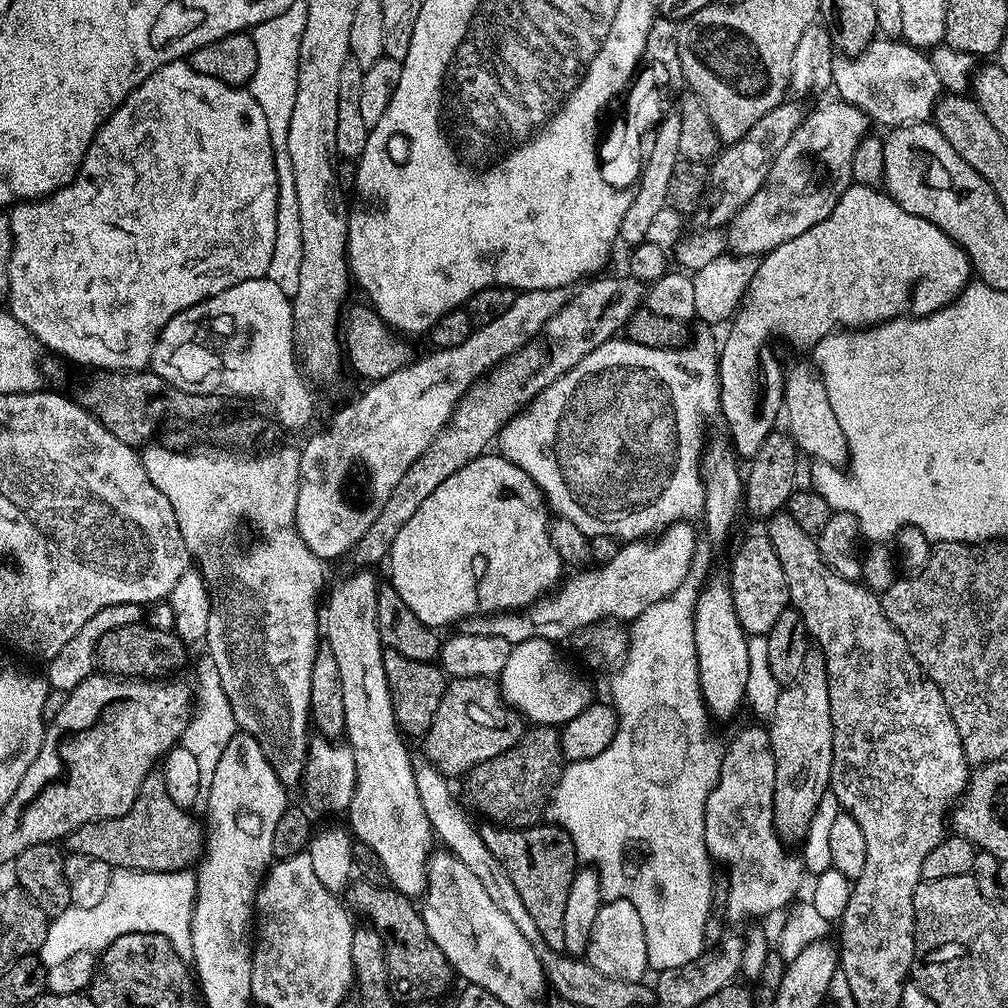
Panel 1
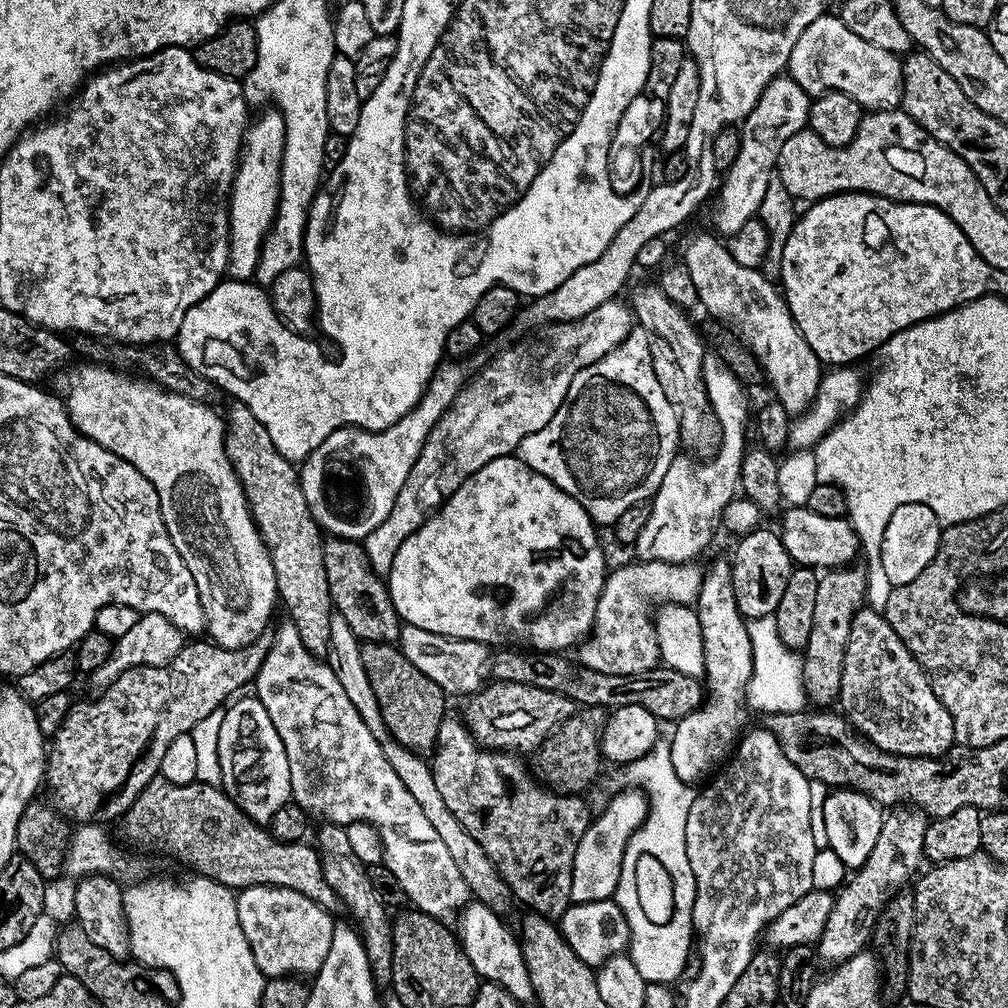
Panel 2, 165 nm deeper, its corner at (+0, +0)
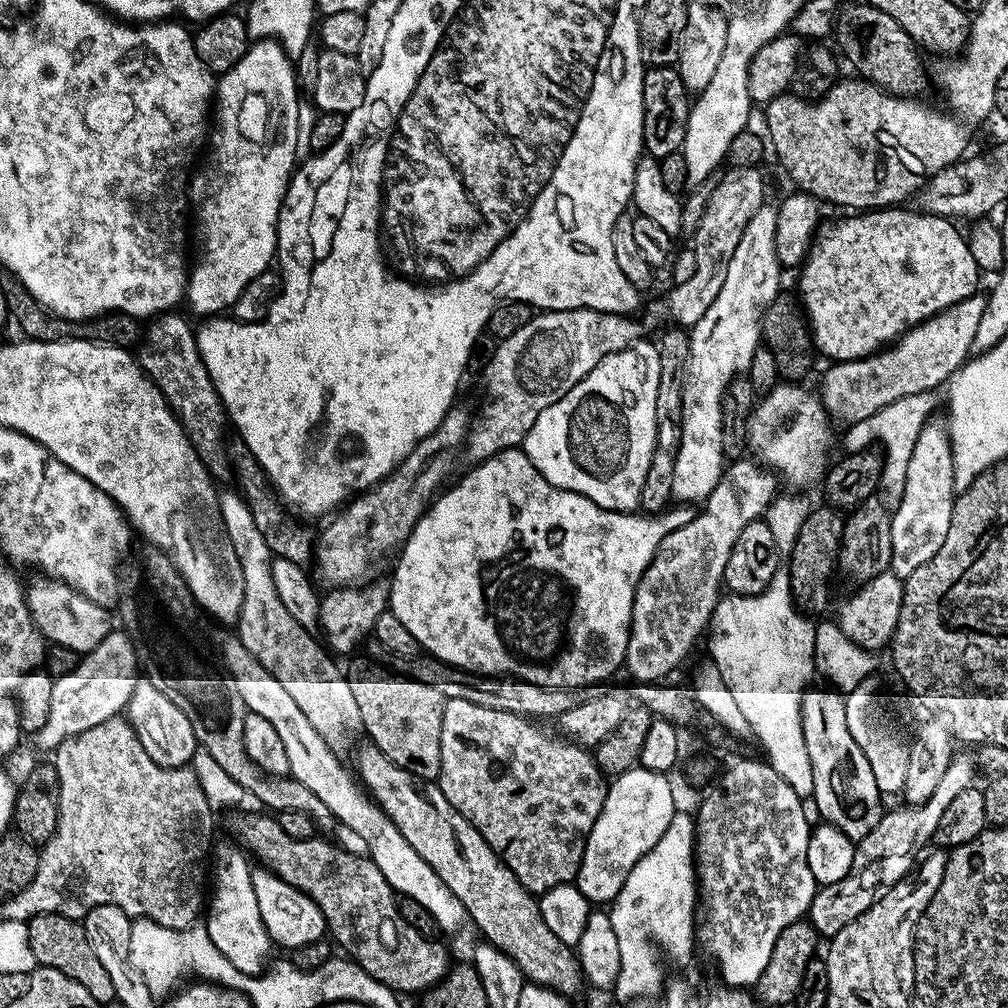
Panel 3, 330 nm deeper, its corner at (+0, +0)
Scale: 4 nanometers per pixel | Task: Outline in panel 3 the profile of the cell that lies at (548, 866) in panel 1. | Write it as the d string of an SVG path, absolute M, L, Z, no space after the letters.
M462 698L445 700L438 783L442 794L446 794L446 802L450 802L450 806L454 806L454 810L486 838L525 890L543 894L554 886L575 881L586 838L594 822L598 822L598 814L602 814L609 781L589 749L536 724L539 723L529 717L474 706L474 702Z

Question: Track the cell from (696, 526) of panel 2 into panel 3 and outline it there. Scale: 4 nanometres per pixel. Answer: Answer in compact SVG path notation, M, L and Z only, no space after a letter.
M765 202L754 214L734 250L734 255L730 258L730 266L726 266L726 283L723 284L722 290L718 290L718 298L714 298L710 310L706 310L706 314L702 314L702 318L698 318L698 322L690 329L689 361L686 362L685 386L682 390L681 445L678 446L677 462L674 463L672 488L672 495L677 501L707 501L714 486L718 486L720 476L726 467L722 412L726 386L730 386L734 377L747 373L757 348L762 344L762 325L766 310L782 292L782 265L776 253L776 209L775 203Z

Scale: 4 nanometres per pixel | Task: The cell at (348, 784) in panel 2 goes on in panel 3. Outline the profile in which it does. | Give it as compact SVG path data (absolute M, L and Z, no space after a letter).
M221 491L219 498L222 522L226 526L230 546L234 546L234 554L238 554L244 579L242 610L238 621L239 638L246 650L250 650L250 654L254 654L254 658L258 658L258 662L262 662L262 666L266 666L266 670L270 670L274 678L282 682L282 687L290 694L290 698L294 698L294 702L302 709L302 714L306 714L310 726L314 726L314 730L322 734L333 752L343 753L348 740L354 739L356 732L361 731L354 694L345 673L336 669L335 662L331 660L333 657L325 651L321 641L316 641L312 637L313 633L302 627L290 614L290 610L282 606L282 598L278 598L278 590L272 577L272 551L266 546L258 525L254 523L244 497L239 491L231 491Z

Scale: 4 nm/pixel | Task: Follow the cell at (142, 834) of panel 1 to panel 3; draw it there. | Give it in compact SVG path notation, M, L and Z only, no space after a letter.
M236 810L232 813L233 816L228 820L228 828L232 831L231 839L235 841L240 848L247 850L253 857L257 856L259 863L263 867L269 868L275 876L282 878L284 882L290 886L294 886L298 890L302 890L302 894L306 894L312 899L318 906L318 910L322 910L324 915L324 923L326 925L327 931L330 933L331 939L335 941L337 945L340 944L345 948L347 955L351 959L355 960L360 964L362 970L366 971L367 974L372 975L380 983L384 983L386 987L391 988L393 992L397 994L404 994L404 992L417 992L417 994L422 994L426 992L429 988L440 983L445 976L448 975L450 971L450 963L448 964L448 952L439 944L439 939L429 938L418 934L418 930L414 930L414 926L410 926L406 923L403 918L400 917L400 906L398 903L397 893L392 891L392 888L386 882L386 878L382 878L382 870L378 870L378 866L370 859L368 856L359 856L358 854L350 854L346 849L340 847L339 844L333 842L328 838L313 838L310 840L299 840L298 838L290 838L290 834L286 834L286 830L282 830L279 819L275 815L265 814L263 811L260 812L238 812L242 810Z

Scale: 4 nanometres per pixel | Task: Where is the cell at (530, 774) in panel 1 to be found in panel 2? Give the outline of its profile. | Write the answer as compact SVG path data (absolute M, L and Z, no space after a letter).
M584 708L582 714L571 716L542 741L534 753L534 772L553 792L584 794L600 772L600 730L608 721L608 712L602 708Z

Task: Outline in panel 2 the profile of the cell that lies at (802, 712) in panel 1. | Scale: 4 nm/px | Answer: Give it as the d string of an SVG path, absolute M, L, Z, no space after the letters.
M857 566L834 568L820 576L818 591L814 594L814 623L810 625L810 642L802 650L804 660L804 692L816 706L828 706L840 695L842 666L846 642L850 642L850 626L854 614L865 603L864 591L868 576Z

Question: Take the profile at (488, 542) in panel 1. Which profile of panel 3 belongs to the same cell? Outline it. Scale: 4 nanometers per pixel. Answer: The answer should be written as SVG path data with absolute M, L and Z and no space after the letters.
M519 447L506 448L503 452L499 452L496 456L491 456L489 460L481 460L472 469L453 486L452 489L441 491L439 495L433 499L430 507L420 517L420 521L414 526L414 530L409 534L408 539L404 541L399 549L400 561L396 564L396 569L390 575L390 610L398 618L398 622L402 622L402 626L406 626L406 630L410 630L410 634L414 634L417 645L427 655L437 656L443 664L452 664L455 668L464 668L468 672L483 672L486 676L515 676L518 680L525 680L534 686L542 686L543 688L567 688L575 690L585 686L598 683L599 680L608 680L616 671L625 667L624 659L626 658L626 646L630 638L630 630L632 629L632 607L634 606L634 594L638 582L642 578L642 574L646 570L646 566L650 566L650 562L654 558L654 554L658 550L658 546L662 542L662 538L668 532L678 530L682 526L686 526L694 517L698 515L697 509L691 503L680 502L675 506L669 507L663 514L633 514L632 512L611 512L602 506L598 506L594 502L590 502L590 498L586 498L577 492L571 492L565 488L554 486L550 482L546 482L546 478L542 478L540 471L534 466L534 462L530 462L530 458Z

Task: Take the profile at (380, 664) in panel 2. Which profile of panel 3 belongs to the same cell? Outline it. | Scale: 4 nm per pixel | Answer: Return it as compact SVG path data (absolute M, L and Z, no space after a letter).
M361 654L357 660L352 660L346 667L346 679L350 690L354 694L354 703L358 705L361 729L366 733L367 739L390 758L402 770L423 780L435 781L440 775L440 743L442 742L442 710L444 709L444 695L434 686L426 686L426 682L411 680L406 675L397 674L387 667L384 668L375 659Z

